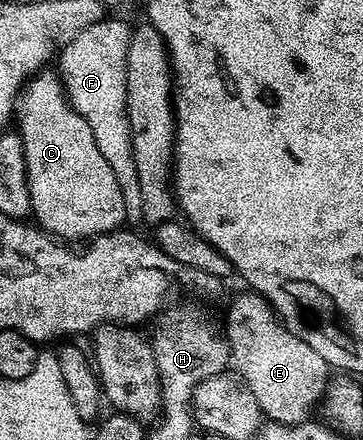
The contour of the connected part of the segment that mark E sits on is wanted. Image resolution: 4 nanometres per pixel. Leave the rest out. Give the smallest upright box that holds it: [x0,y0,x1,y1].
[223,290,331,424]

